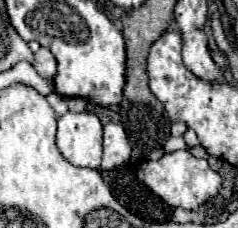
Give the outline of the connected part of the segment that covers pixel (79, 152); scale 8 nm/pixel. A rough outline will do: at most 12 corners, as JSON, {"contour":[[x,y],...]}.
{"contour":[[96,114],[58,118],[56,146],[80,168],[100,168]]}

